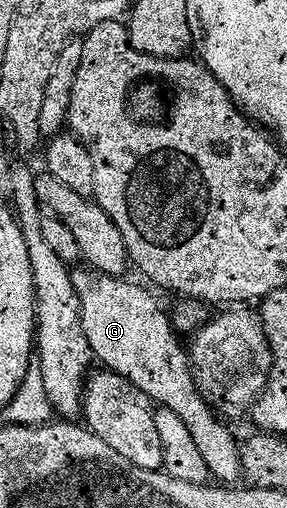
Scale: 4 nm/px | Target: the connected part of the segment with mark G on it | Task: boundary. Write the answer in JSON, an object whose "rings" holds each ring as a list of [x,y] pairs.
{"rings":[[[77,271],[74,279],[76,292],[80,295],[82,328],[92,347],[93,357],[99,363],[101,360],[107,371],[134,382],[149,400],[174,410],[178,418],[182,418],[186,430],[190,430],[198,454],[202,454],[209,473],[217,476],[217,481],[239,481],[242,476],[240,444],[232,437],[231,430],[208,409],[209,401],[196,384],[185,345],[180,345],[181,337],[169,313],[164,313],[163,306],[142,285],[131,284],[128,278],[88,272]]]}

